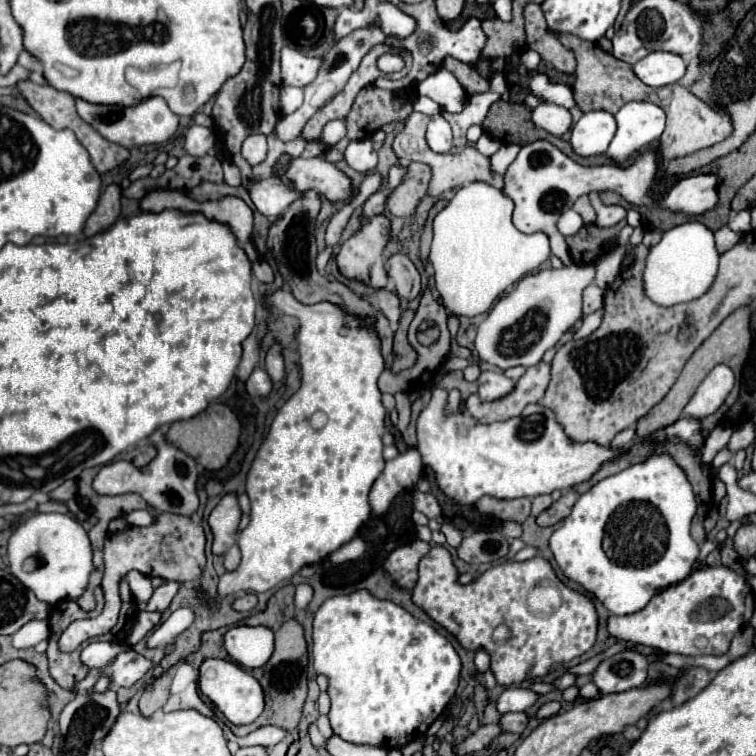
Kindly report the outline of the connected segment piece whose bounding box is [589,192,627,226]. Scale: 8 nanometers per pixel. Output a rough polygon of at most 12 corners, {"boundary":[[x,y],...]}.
{"boundary":[[591,192],[591,206],[597,212],[597,226],[615,226],[627,216],[623,206],[603,204]]}

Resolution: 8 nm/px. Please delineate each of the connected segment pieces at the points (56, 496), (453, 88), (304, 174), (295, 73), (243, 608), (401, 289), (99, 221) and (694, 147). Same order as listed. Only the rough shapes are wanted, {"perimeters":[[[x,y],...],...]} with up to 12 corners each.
{"perimeters":[[[75,480],[63,482],[57,490],[49,492],[53,500],[73,498],[77,492]],[[445,68],[419,84],[419,94],[461,112],[463,86]],[[293,158],[281,176],[331,204],[351,202],[353,180],[323,158]],[[295,48],[281,52],[283,84],[307,86],[317,76],[319,58]],[[249,594],[233,600],[233,610],[249,612],[257,604],[257,596]],[[405,254],[389,258],[399,298],[421,296],[421,274]],[[109,184],[85,222],[85,236],[107,230],[119,216],[119,186]],[[687,88],[663,110],[663,160],[693,154],[733,132],[729,114]]]}

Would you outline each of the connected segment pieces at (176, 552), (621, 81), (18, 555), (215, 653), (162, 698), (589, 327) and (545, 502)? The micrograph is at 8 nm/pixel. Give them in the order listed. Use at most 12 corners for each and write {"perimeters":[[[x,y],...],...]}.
{"perimeters":[[[163,512],[105,540],[97,618],[73,622],[63,652],[107,634],[119,618],[129,570],[197,582],[207,564],[205,532]],[[553,32],[577,58],[583,112],[615,114],[629,100],[663,100],[633,66],[597,42]],[[37,512],[9,538],[9,568],[39,600],[77,600],[83,526]],[[225,628],[201,634],[199,664],[203,660],[227,660],[223,648]],[[173,668],[149,684],[139,700],[143,716],[153,716],[169,698]],[[603,310],[583,316],[573,340],[585,338],[599,328]],[[551,496],[533,498],[531,514],[539,516],[553,504]]]}

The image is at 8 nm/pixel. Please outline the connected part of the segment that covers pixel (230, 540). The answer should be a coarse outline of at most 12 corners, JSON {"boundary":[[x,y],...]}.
{"boundary":[[227,494],[209,516],[213,554],[235,544],[241,510]]}

